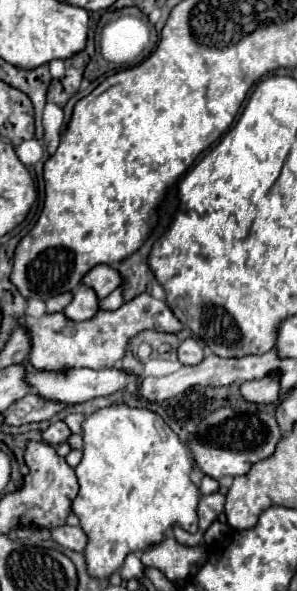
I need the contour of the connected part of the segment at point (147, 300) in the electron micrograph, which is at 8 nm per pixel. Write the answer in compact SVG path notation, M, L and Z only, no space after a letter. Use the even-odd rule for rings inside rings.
M143 292L129 302L123 302L117 310L99 310L97 316L85 322L73 322L65 318L63 312L43 314L41 318L27 316L23 326L31 334L31 354L29 362L37 370L71 370L71 368L111 368L115 366L125 350L129 340L139 334L141 330L157 330L157 332L179 332L181 322L175 318L167 302L153 298L151 294Z

